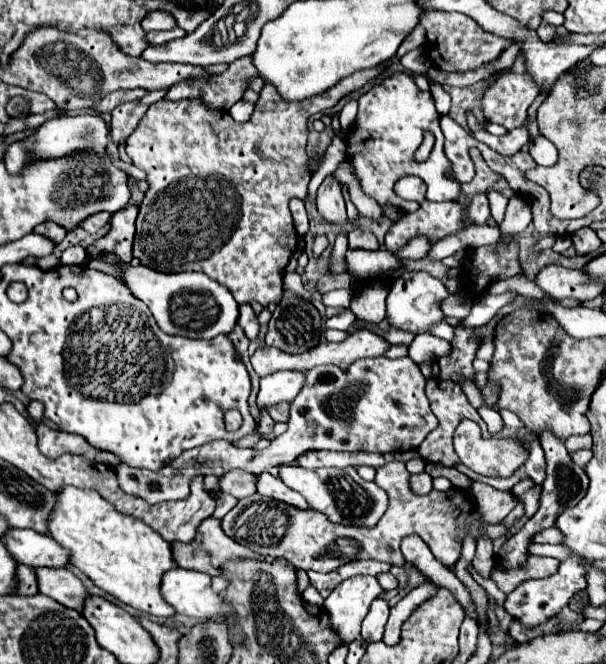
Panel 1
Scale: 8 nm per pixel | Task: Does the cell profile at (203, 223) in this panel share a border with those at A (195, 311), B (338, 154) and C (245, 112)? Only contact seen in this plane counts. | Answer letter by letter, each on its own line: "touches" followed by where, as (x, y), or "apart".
A: touches (195, 271)
B: touches (308, 183)
C: touches (241, 121)

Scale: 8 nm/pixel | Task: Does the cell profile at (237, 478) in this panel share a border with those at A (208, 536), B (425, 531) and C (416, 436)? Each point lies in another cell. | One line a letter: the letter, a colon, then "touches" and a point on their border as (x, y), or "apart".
A: apart
B: touches (247, 496)
C: touches (241, 469)

